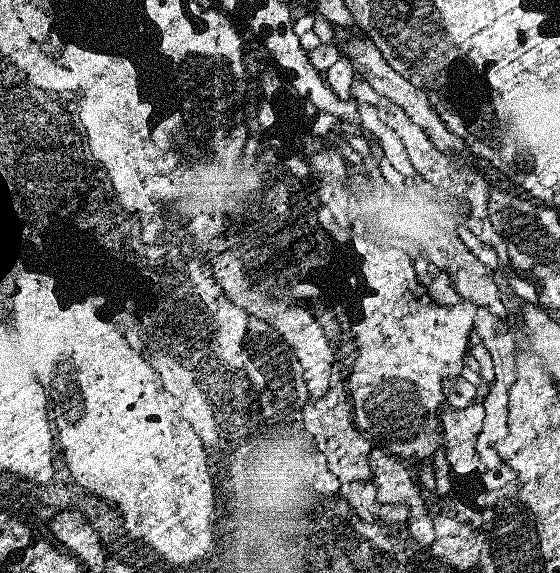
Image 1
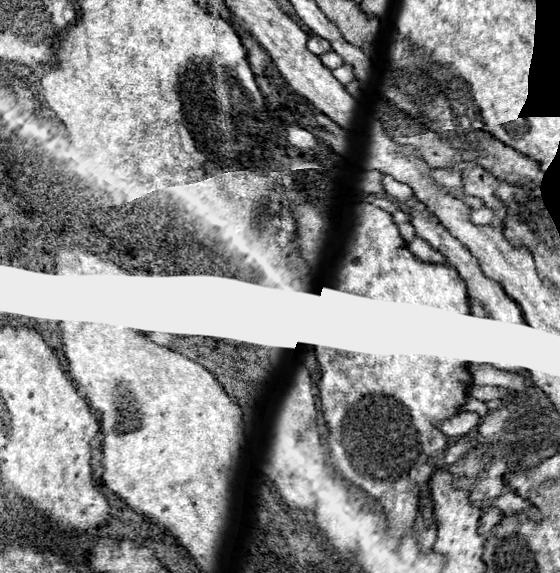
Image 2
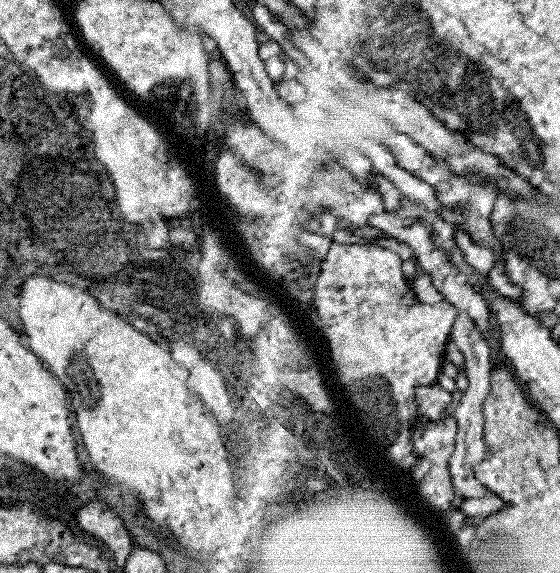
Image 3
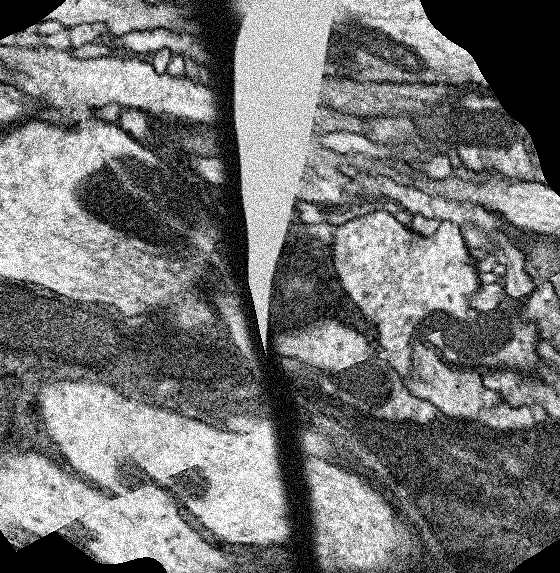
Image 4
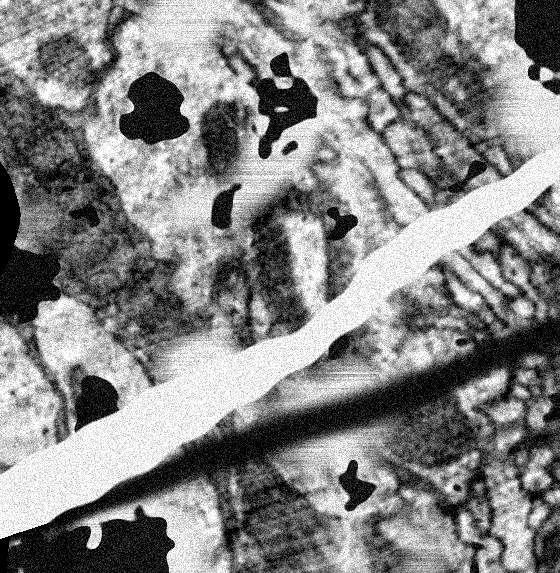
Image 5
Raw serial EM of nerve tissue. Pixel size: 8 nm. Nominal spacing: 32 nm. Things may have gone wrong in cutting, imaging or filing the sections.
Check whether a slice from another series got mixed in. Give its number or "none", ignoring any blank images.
none

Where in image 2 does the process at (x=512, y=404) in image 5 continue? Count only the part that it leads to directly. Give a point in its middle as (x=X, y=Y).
(x=463, y=423)

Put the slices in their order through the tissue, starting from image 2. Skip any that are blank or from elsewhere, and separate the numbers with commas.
2, 5, 4, 3, 1

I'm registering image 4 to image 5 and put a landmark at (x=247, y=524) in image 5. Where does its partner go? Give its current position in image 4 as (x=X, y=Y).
(x=398, y=480)

